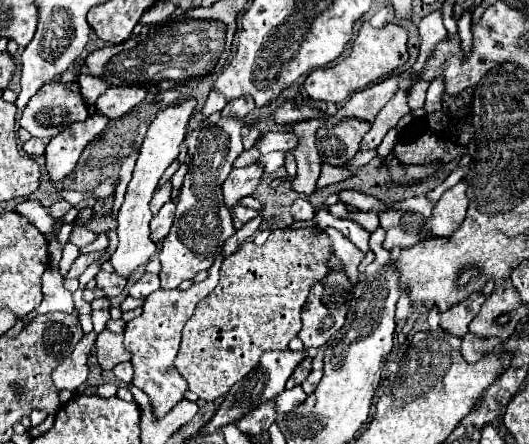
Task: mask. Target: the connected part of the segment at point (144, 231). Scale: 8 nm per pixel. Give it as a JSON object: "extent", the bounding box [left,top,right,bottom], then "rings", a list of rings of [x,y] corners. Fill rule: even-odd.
{"extent":[109,99,195,279],"rings":[[[191,99],[191,101],[185,101],[181,105],[173,105],[173,107],[159,111],[157,117],[153,119],[153,123],[149,125],[149,131],[143,139],[143,145],[141,145],[139,157],[137,157],[137,165],[133,171],[133,179],[127,185],[125,201],[123,201],[119,215],[117,215],[119,247],[109,259],[115,273],[125,277],[125,279],[131,279],[135,269],[139,269],[141,265],[147,265],[149,259],[157,251],[157,245],[151,241],[151,231],[149,231],[149,223],[153,219],[153,213],[149,211],[149,201],[151,201],[153,191],[157,189],[157,181],[161,179],[165,169],[177,159],[177,155],[181,151],[181,143],[183,143],[185,131],[187,131],[187,121],[189,121],[193,109],[195,109],[195,101]]]}

